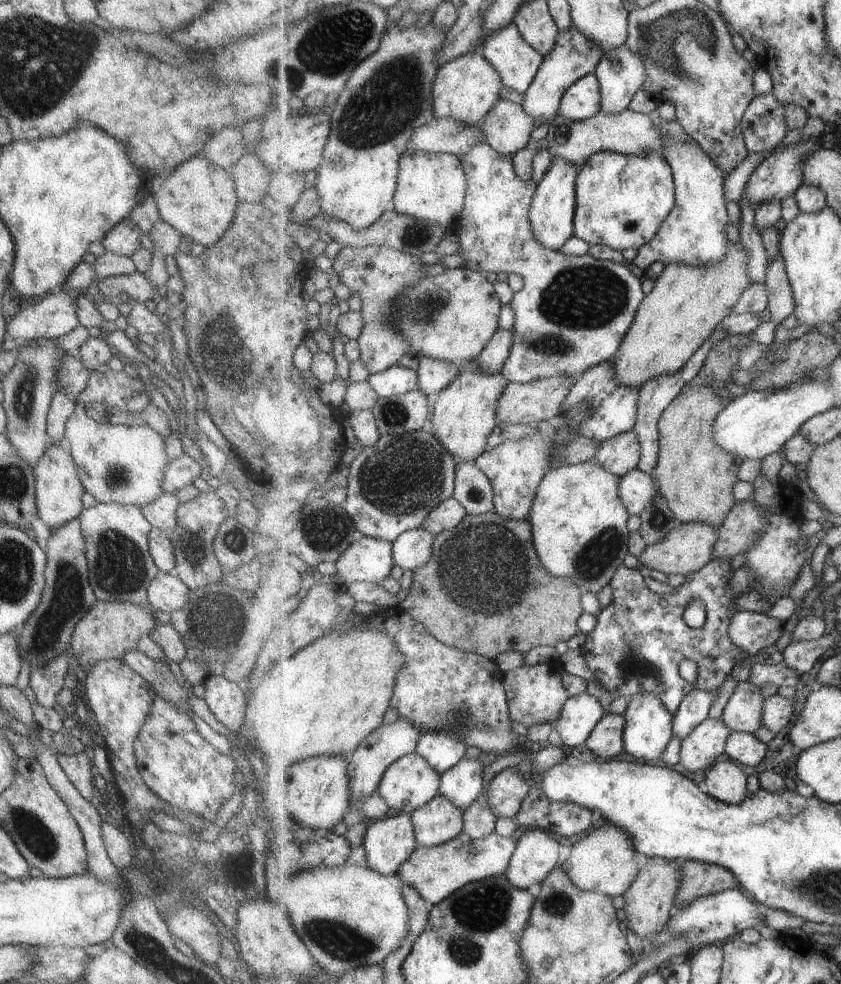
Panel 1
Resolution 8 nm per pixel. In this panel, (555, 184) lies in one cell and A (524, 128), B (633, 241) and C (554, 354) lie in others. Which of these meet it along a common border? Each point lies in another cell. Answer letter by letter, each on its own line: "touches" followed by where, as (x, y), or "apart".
A: apart
B: touches (576, 199)
C: touches (531, 223)

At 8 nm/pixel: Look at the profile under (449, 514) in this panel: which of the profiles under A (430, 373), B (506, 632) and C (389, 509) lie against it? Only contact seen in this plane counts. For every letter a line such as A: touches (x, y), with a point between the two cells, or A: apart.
A: apart
B: touches (454, 527)
C: touches (436, 507)

